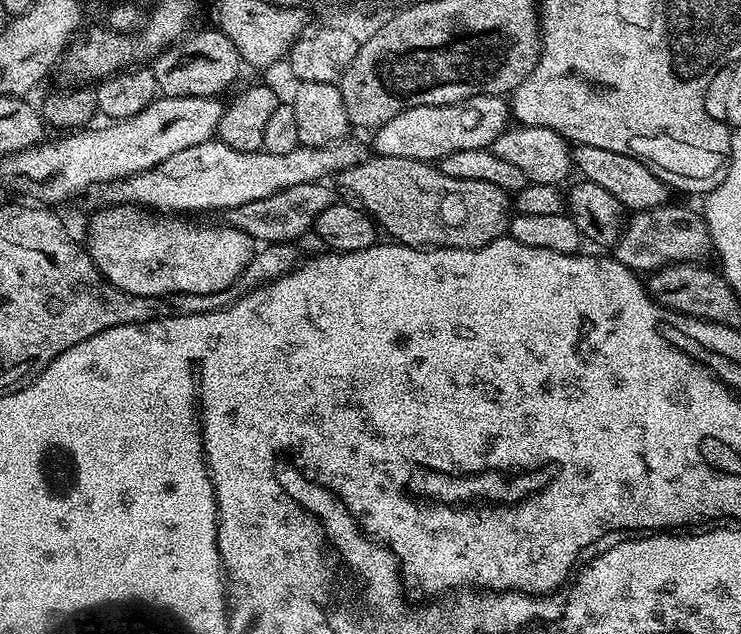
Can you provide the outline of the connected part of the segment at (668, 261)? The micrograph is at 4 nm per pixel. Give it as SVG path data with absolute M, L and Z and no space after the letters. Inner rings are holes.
M675 202L650 210L632 212L614 245L616 261L637 274L655 274L661 268L673 264L694 264L703 261L703 256L711 252L712 239L703 215L699 211L691 212L688 208L679 208Z

